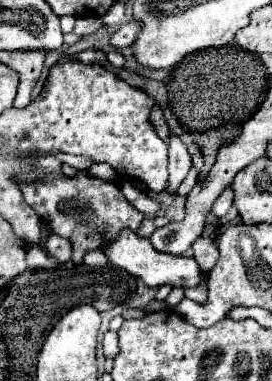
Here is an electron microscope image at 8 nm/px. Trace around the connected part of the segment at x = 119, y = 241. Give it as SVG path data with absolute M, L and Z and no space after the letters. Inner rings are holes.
M123 229L119 233L119 237L111 243L107 243L107 247L101 247L101 251L107 255L107 259L113 265L117 265L117 267L129 271L131 275L139 277L149 287L159 287L165 283L169 283L173 287L195 287L205 277L205 273L199 269L199 265L195 263L193 257L181 257L181 255L155 251L155 247L151 247L149 239L137 235L131 229Z

